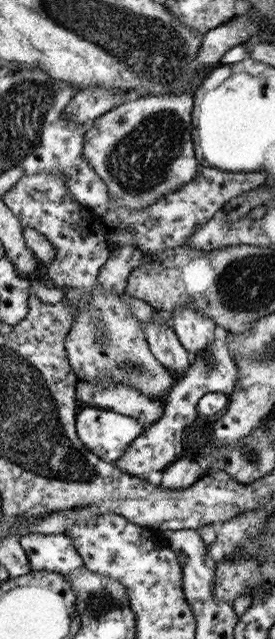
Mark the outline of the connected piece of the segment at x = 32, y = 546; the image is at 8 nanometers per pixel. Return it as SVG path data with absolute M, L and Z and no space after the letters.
M27 534L18 542L23 547L33 572L47 571L67 576L83 566L77 549L73 547L73 541L65 534Z

